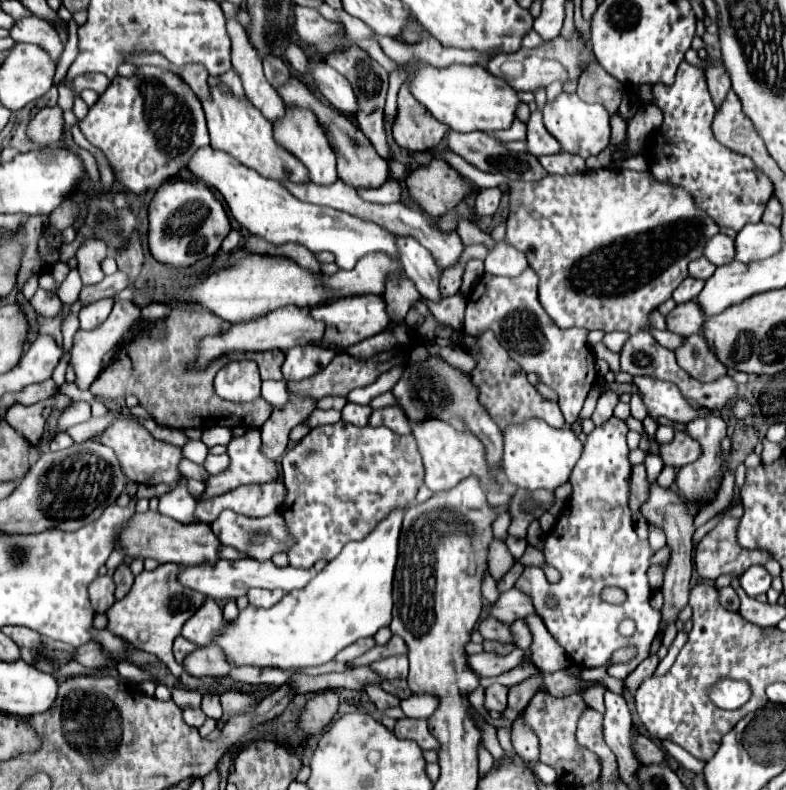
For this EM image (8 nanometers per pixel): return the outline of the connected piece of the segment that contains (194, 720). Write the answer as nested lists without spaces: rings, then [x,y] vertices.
[[[185,709],[185,711],[183,711],[183,719],[185,719],[187,725],[199,729],[199,727],[204,724],[207,716],[201,711],[201,709],[197,709],[197,711],[195,711],[195,709]]]

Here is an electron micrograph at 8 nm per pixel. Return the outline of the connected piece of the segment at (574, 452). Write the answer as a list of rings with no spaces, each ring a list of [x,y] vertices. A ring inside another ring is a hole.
[[[529,419],[521,425],[509,425],[503,429],[505,453],[503,453],[503,471],[511,485],[521,489],[547,489],[553,491],[569,479],[571,469],[581,457],[583,443],[571,429],[555,429],[545,421]],[[535,421],[535,423],[533,423]]]

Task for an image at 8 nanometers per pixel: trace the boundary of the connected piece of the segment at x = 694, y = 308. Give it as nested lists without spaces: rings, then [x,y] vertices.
[[[697,301],[681,303],[667,315],[669,331],[679,333],[683,337],[689,337],[695,333],[703,335],[703,325],[705,325],[705,315]]]

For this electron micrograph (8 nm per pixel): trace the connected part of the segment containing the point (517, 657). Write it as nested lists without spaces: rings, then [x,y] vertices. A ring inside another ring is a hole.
[[[515,649],[509,655],[497,655],[497,653],[487,653],[481,651],[477,655],[467,655],[467,665],[471,667],[471,671],[475,671],[477,677],[497,677],[513,667],[517,667],[517,663],[521,663],[521,659],[529,655],[521,649]]]

